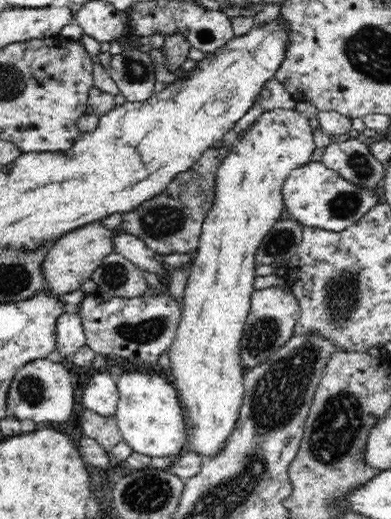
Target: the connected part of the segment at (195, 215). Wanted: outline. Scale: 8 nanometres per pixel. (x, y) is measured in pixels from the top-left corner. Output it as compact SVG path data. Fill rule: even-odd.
M226 146L207 149L190 170L174 177L164 192L146 200L134 210L122 213L122 227L156 253L168 255L194 251L199 243L204 219L214 205L218 168L221 168L230 152L230 148Z

